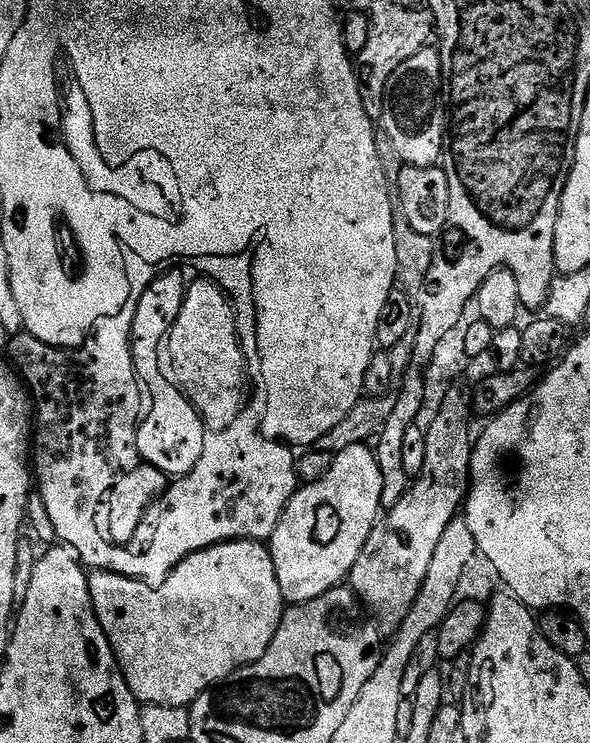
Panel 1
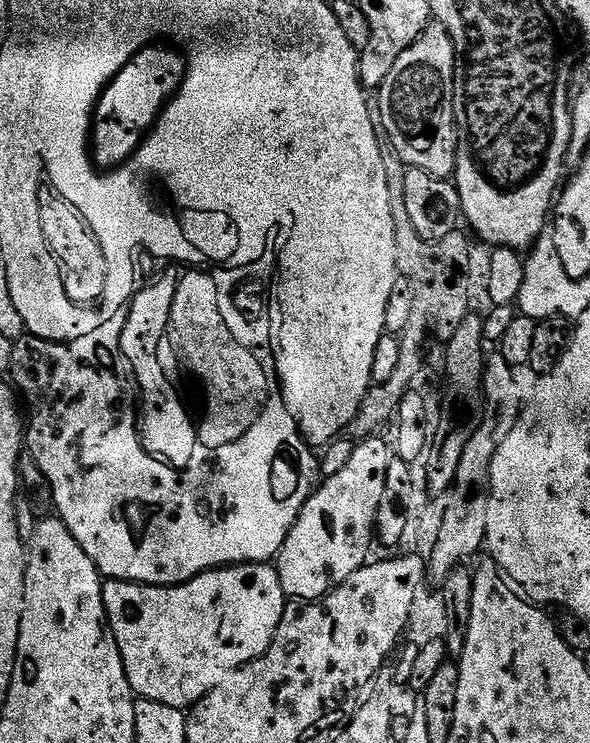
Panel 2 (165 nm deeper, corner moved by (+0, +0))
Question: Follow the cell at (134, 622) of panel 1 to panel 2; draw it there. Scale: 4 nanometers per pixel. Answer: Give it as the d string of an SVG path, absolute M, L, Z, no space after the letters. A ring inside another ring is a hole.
M268 562L214 568L171 587L113 579L105 579L103 585L104 613L108 615L108 627L122 654L133 693L141 700L181 710L191 709L193 704L206 698L214 686L222 686L230 674L259 660L270 650L286 603L282 582L275 567Z

